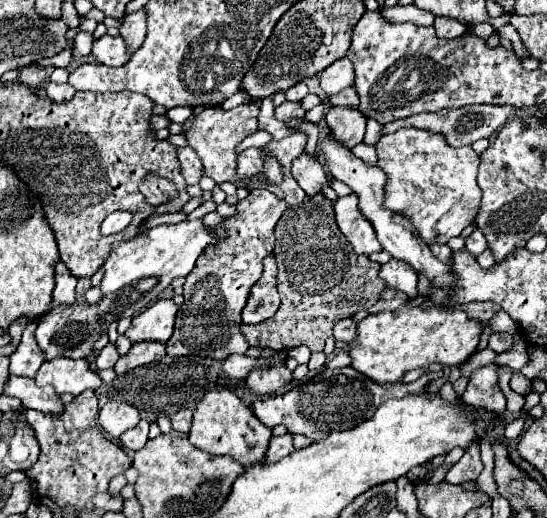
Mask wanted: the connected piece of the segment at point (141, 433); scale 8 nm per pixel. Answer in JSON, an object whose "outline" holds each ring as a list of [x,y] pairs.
{"outline":[[[142,419],[134,429],[128,429],[124,435],[120,435],[120,441],[124,443],[126,449],[138,451],[138,449],[142,449],[142,447],[146,445],[146,441],[148,441],[148,427],[150,427],[150,423],[148,423],[146,419]]]}

